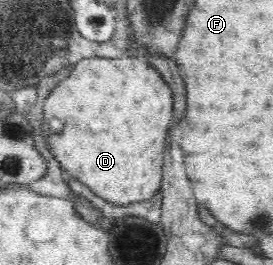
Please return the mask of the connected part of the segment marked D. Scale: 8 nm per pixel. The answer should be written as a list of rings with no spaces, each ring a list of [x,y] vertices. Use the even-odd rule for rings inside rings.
[[[130,54],[113,58],[106,58],[105,56],[81,58],[73,65],[66,79],[60,81],[44,99],[42,106],[44,122],[40,138],[46,141],[48,150],[60,163],[62,170],[67,171],[71,177],[78,179],[83,185],[87,185],[95,195],[119,205],[148,200],[155,195],[155,192],[159,192],[161,187],[161,168],[164,165],[163,153],[165,153],[169,125],[173,119],[173,95],[171,93],[172,89],[167,85],[161,73],[157,72],[157,69],[153,68],[153,65],[149,64],[149,60],[144,57]]]

